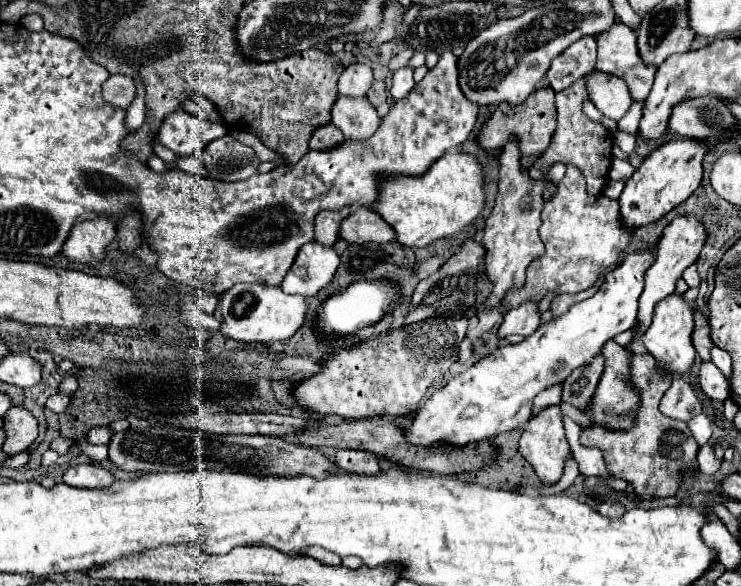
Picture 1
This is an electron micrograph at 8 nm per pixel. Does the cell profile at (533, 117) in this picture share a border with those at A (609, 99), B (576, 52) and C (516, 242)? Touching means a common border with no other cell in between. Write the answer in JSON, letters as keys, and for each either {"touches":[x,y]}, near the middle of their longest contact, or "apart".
{"A":"apart","B":{"touches":[552,87]},"C":{"touches":[518,146]}}

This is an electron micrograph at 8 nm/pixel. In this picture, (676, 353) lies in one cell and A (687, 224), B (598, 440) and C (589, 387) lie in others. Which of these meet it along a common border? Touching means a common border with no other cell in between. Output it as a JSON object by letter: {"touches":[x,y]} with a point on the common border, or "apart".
{"A":{"touches":[653,312]},"B":{"touches":[654,360]},"C":"apart"}

